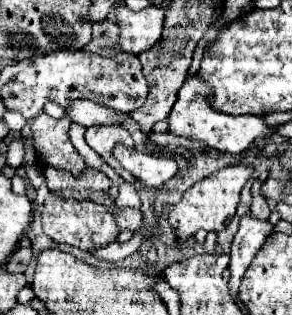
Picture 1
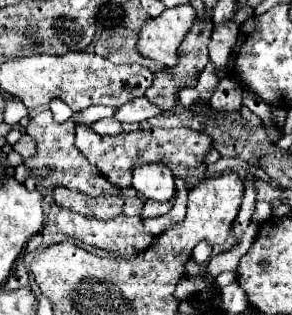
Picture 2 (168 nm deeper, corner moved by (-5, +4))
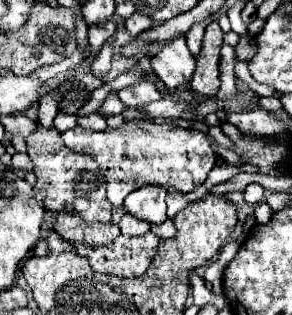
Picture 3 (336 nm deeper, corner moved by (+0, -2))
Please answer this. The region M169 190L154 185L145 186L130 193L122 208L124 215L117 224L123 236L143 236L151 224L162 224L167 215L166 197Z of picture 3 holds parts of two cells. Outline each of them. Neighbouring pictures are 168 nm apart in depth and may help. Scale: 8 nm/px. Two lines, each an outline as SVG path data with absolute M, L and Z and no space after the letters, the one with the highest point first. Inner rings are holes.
M154 185L145 186L130 193L122 208L124 213L131 214L138 220L151 224L162 224L169 218L167 215L166 197L169 190Z
M124 213L117 225L120 228L121 235L129 237L143 236L143 234L150 231L151 227L150 223L135 219L131 214L127 213Z

